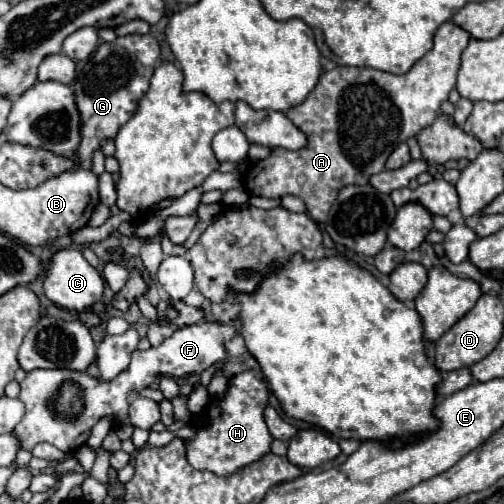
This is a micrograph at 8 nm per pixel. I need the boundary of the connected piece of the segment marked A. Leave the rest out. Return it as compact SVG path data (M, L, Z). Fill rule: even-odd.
M447 21L437 29L431 51L403 75L341 65L325 71L313 93L285 113L307 135L307 145L299 151L271 149L267 159L253 163L245 173L245 191L267 199L295 195L305 201L311 219L325 221L341 187L369 185L369 179L385 169L385 161L399 143L415 137L435 121L441 103L447 101L449 91L455 87L461 53L467 43L469 33Z

